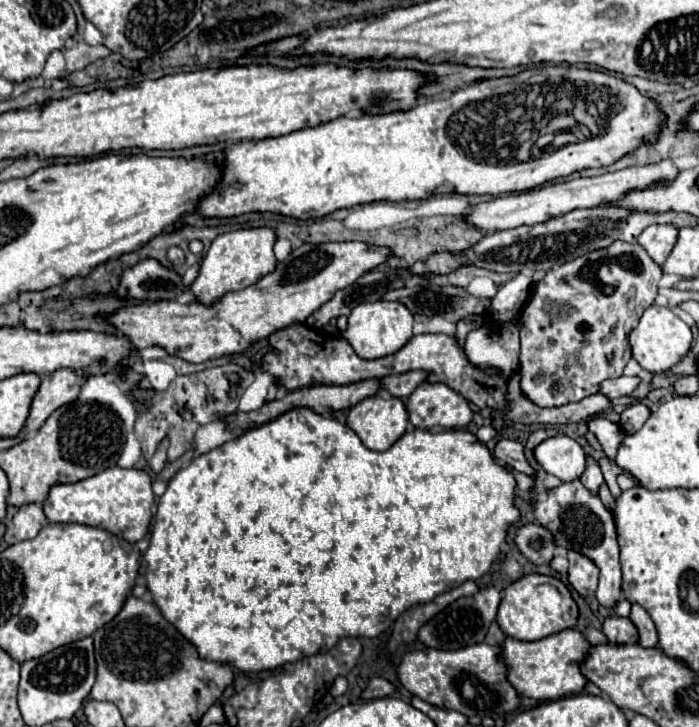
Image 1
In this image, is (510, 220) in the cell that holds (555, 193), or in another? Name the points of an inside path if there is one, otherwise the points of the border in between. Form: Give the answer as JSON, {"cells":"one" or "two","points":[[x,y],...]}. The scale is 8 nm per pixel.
{"cells":"one","points":[[522,214]]}

